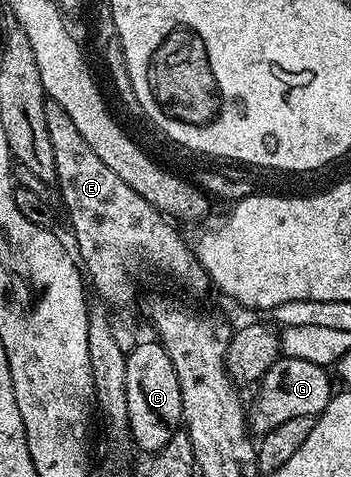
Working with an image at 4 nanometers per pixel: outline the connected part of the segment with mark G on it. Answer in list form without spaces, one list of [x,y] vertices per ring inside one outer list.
[[[281,356],[266,370],[257,383],[259,391],[255,399],[249,402],[245,419],[250,433],[262,436],[277,428],[277,424],[285,424],[285,420],[294,420],[297,416],[315,418],[331,403],[333,378],[324,367],[313,364],[309,360]]]

